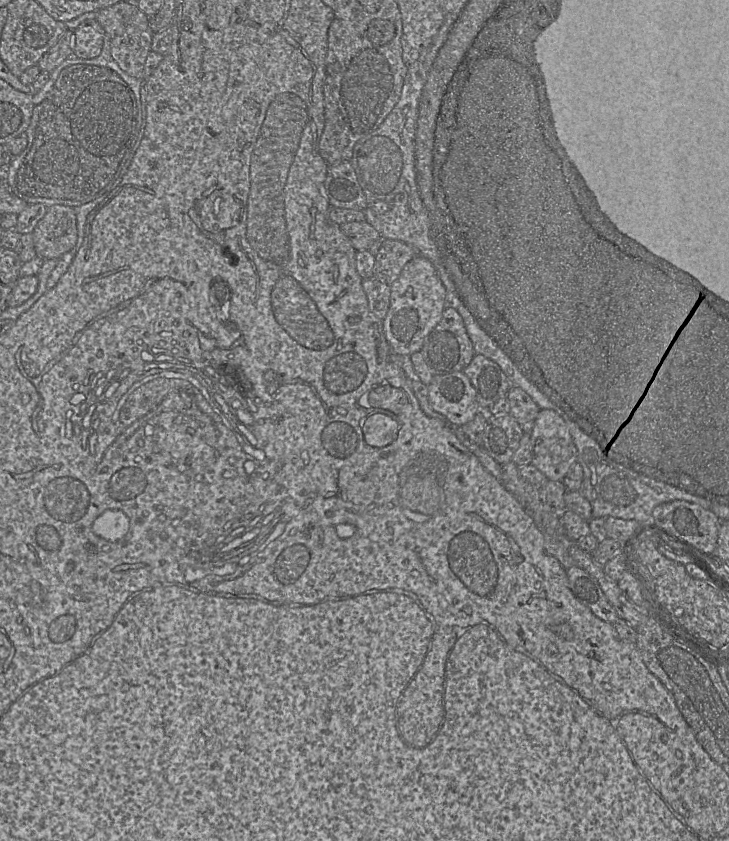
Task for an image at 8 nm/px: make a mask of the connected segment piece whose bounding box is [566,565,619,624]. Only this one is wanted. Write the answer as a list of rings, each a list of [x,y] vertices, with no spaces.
[[[579,566],[566,569],[569,588],[574,596],[600,619],[615,624],[619,616],[598,581]]]

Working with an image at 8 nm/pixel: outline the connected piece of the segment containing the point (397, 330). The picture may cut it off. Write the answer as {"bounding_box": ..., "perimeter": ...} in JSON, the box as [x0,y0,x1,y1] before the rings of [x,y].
{"bounding_box":[383,255,446,356],"perimeter":[[[421,255],[414,256],[390,285],[390,304],[383,331],[393,353],[410,356],[420,351],[426,336],[442,318],[446,289],[434,265]]]}

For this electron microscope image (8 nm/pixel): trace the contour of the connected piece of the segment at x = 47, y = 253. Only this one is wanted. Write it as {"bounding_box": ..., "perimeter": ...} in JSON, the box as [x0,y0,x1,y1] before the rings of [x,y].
{"bounding_box":[32,205,77,259],"perimeter":[[[53,205],[32,232],[36,256],[59,259],[77,243],[77,221],[73,207]]]}

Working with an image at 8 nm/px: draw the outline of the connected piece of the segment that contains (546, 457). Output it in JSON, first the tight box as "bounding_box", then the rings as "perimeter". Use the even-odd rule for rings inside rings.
{"bounding_box":[530,409,577,481],"perimeter":[[[540,409],[530,432],[533,458],[531,464],[549,480],[562,481],[577,462],[577,448],[568,431],[565,420],[556,411]]]}

